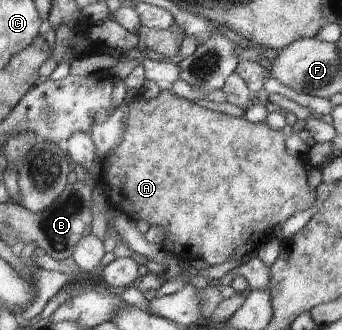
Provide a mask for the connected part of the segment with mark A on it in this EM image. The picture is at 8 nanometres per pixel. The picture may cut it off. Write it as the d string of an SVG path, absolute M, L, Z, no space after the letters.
M163 86L161 92L154 98L146 100L140 96L134 101L128 105L127 115L124 117L121 142L109 152L108 156L104 157L100 164L97 184L106 194L110 208L120 210L122 214L126 214L128 218L136 222L143 220L149 226L164 228L164 236L160 244L166 253L172 253L179 261L187 263L192 259L198 259L204 260L210 266L229 261L235 249L243 244L249 244L252 249L260 250L260 247L271 238L274 226L280 225L294 213L307 210L315 202L316 192L314 188L309 188L306 176L310 164L305 156L292 156L286 152L281 129L274 130L266 122L248 122L243 117L234 118L228 114L202 108L195 102L170 94L167 86Z

